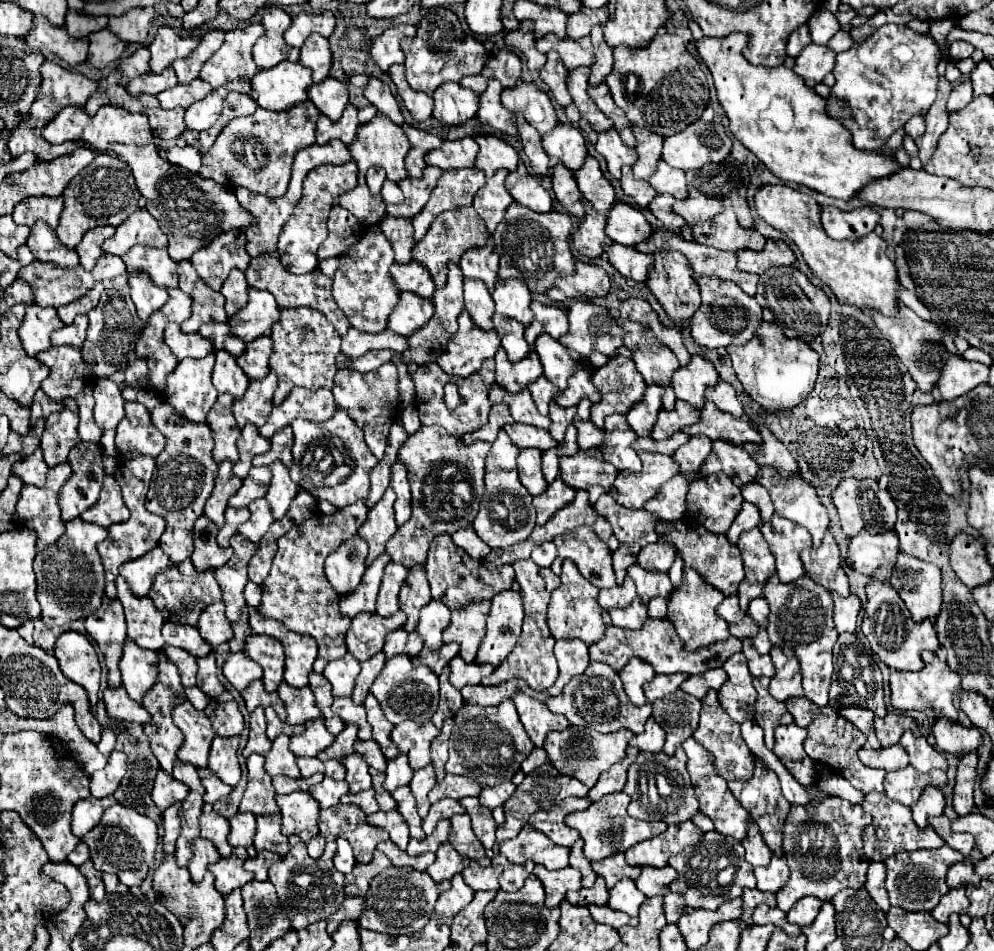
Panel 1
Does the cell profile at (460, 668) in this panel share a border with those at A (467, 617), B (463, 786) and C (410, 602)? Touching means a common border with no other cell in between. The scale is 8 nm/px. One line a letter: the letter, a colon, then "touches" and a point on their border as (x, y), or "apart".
A: touches (464, 660)
B: apart
C: apart

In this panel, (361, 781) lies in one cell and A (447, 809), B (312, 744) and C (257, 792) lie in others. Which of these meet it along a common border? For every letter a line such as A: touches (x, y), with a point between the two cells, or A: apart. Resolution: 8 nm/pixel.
A: apart
B: apart
C: apart

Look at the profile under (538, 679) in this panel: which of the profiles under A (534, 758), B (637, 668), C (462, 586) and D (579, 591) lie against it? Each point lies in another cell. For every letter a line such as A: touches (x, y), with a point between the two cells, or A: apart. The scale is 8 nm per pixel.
A: apart
B: apart
C: touches (513, 570)
D: touches (547, 609)

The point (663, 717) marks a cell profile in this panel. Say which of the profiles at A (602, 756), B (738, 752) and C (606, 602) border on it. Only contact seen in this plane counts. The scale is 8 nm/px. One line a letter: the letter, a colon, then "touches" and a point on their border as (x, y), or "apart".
A: apart
B: touches (698, 717)
C: apart

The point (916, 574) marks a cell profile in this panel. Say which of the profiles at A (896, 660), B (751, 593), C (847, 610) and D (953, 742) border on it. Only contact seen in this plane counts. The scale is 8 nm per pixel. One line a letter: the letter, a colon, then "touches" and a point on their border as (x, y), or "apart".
A: touches (907, 606)
B: apart
C: apart
D: apart

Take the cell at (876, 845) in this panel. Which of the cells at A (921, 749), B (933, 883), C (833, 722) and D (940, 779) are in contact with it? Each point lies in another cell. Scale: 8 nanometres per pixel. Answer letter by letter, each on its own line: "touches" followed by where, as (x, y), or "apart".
A: apart
B: touches (913, 850)
C: touches (875, 791)
D: touches (896, 801)

